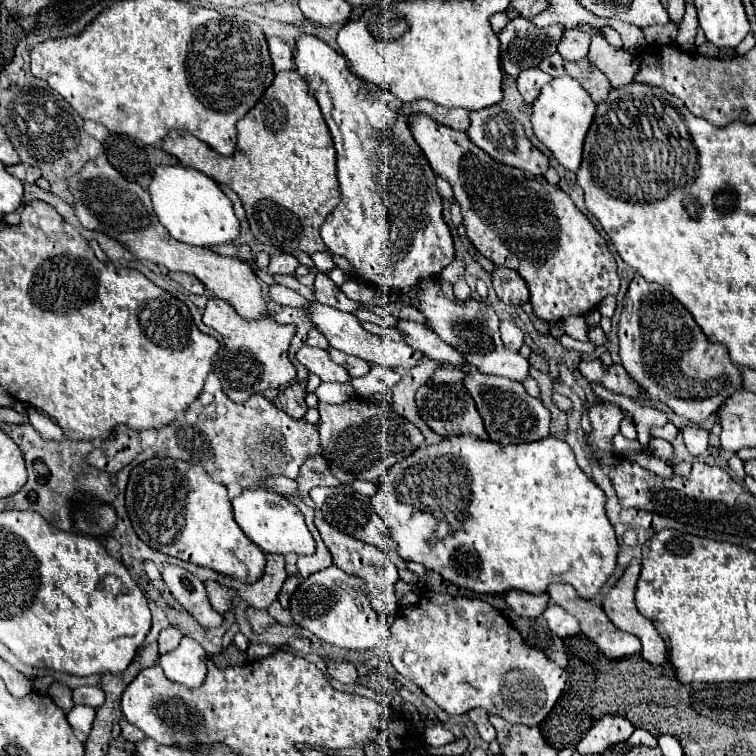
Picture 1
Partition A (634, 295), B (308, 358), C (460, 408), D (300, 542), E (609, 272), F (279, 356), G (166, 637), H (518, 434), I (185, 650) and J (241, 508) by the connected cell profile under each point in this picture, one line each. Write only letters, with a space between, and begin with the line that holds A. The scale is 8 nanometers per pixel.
A
B
C
D J
E
F
G
H
I

